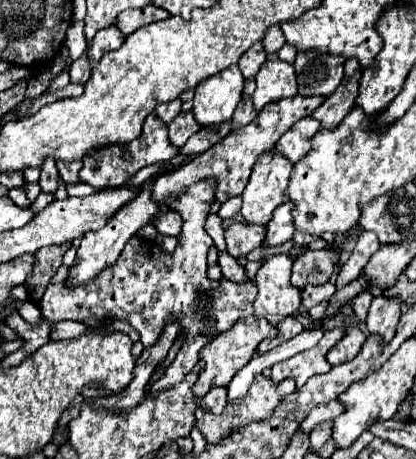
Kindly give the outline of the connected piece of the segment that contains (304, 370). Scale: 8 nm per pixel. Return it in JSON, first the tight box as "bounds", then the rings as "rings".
{"bounds":[271,328,345,388],"rings":[[[331,328],[325,330],[323,338],[319,340],[317,346],[295,354],[289,360],[283,360],[271,368],[271,380],[281,382],[285,378],[293,378],[297,388],[301,388],[311,376],[315,374],[325,374],[331,370],[329,362],[325,360],[325,354],[345,336],[343,328]]]}

